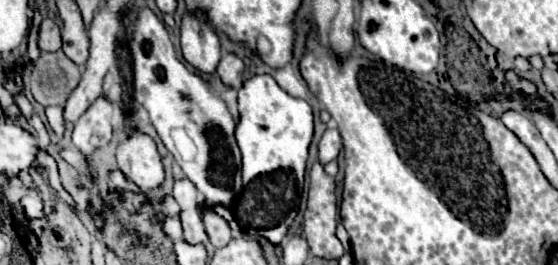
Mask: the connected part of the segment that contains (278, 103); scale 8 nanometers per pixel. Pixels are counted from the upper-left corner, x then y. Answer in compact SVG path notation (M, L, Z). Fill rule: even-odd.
M256 74L244 82L244 86L238 92L238 108L240 122L236 126L236 140L242 150L242 192L232 204L214 206L214 210L228 224L236 224L242 232L256 234L268 240L270 244L278 246L288 234L300 204L308 146L312 142L312 108L306 100L292 98L290 94L286 94L268 74Z

